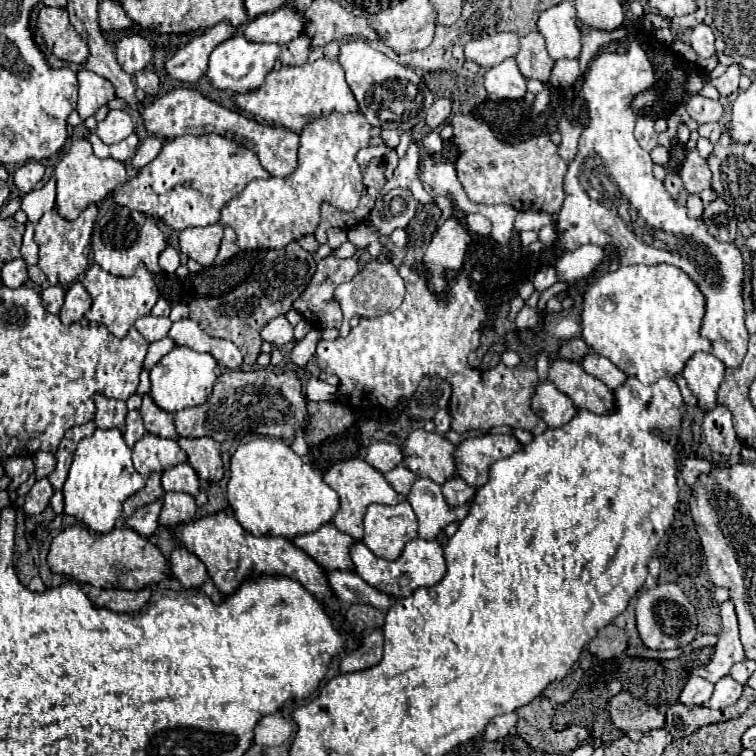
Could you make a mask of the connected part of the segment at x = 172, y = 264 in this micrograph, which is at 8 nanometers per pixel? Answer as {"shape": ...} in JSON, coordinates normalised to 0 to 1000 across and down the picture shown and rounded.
{"shape":[[[222,323],[222,325],[217,328],[217,333],[212,336],[212,341],[209,341],[209,349],[212,349],[212,357],[228,362],[228,360],[238,352],[238,339],[235,339],[235,333]]]}

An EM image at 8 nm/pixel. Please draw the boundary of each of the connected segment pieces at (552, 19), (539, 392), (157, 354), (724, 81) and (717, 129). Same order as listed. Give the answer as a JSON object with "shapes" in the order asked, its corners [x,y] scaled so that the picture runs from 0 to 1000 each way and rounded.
{"shapes":[[[[741,3],[712,24],[712,40],[722,50],[722,63],[730,79],[765,77],[770,66],[762,11],[754,3]]],[[[730,505],[712,508],[704,526],[704,542],[709,542],[709,548],[714,548],[728,566],[741,566],[765,548],[759,532],[749,521],[743,521]]],[[[214,447],[209,452],[201,452],[196,460],[196,468],[190,474],[190,489],[198,489],[214,471],[220,471],[228,460],[230,460],[230,450],[228,447]]],[[[968,85],[952,103],[944,103],[942,111],[950,116],[950,122],[955,127],[966,127],[966,124],[974,124],[976,122],[976,101],[981,98],[979,87],[976,85]]],[[[944,161],[944,164],[929,164],[926,169],[923,169],[923,177],[929,180],[929,183],[937,183],[942,190],[952,183],[952,177],[955,177],[955,167],[950,164],[950,161]]]]}

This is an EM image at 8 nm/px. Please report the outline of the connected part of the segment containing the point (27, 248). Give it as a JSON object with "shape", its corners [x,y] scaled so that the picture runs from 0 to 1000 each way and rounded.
{"shape":[[[37,294],[34,307],[32,307],[32,320],[29,320],[29,341],[34,344],[37,352],[50,347],[50,323],[45,320],[45,299]]]}

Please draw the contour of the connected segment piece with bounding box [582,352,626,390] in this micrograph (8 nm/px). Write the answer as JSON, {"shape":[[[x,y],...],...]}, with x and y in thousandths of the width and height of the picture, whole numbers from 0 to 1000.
{"shape":[[[786,466],[775,468],[775,474],[770,476],[770,484],[772,484],[772,489],[775,489],[778,495],[788,497],[791,503],[796,503],[796,505],[799,505],[804,513],[810,513],[810,516],[815,516],[817,511],[823,511],[825,503],[828,503],[828,495],[825,495],[823,489],[817,489],[804,474],[791,471],[791,468],[786,468]]]}

